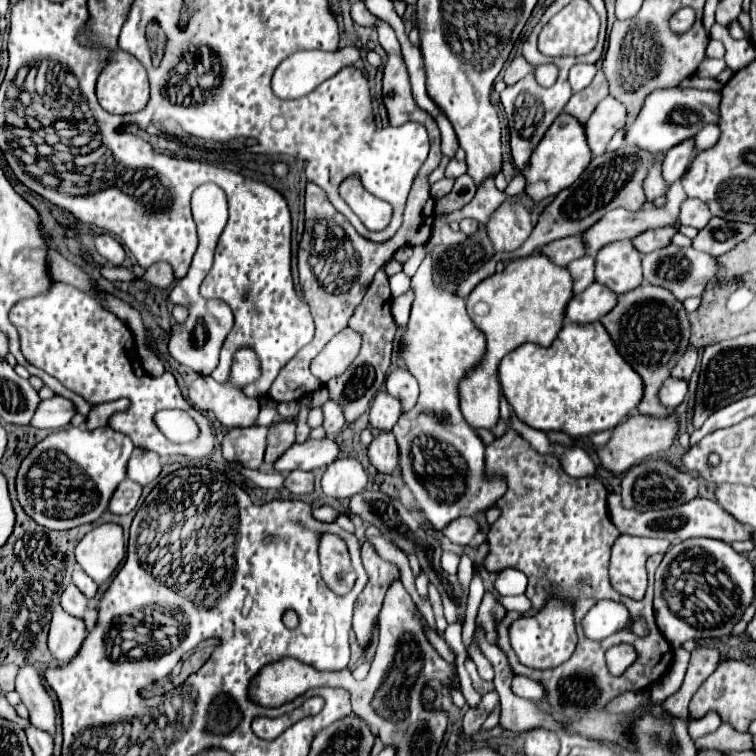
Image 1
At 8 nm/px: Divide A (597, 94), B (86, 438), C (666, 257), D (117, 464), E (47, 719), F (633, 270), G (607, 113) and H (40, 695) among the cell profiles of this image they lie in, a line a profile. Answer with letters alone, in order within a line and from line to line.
A
B D
C
E H
F
G

